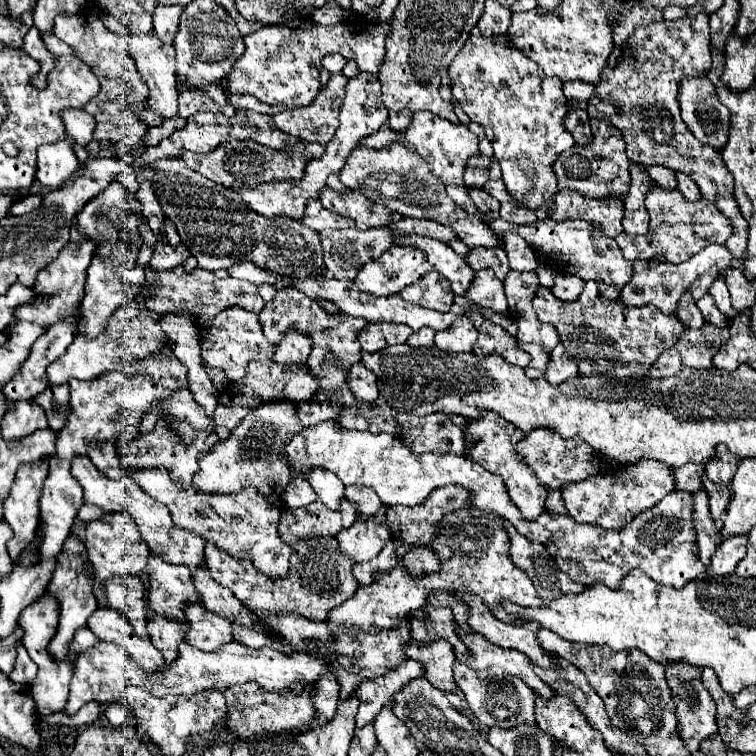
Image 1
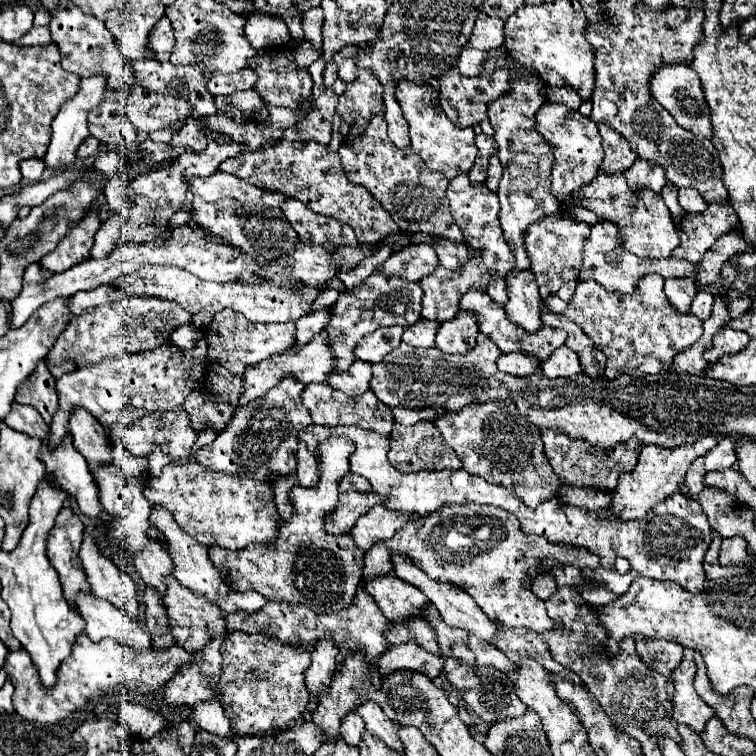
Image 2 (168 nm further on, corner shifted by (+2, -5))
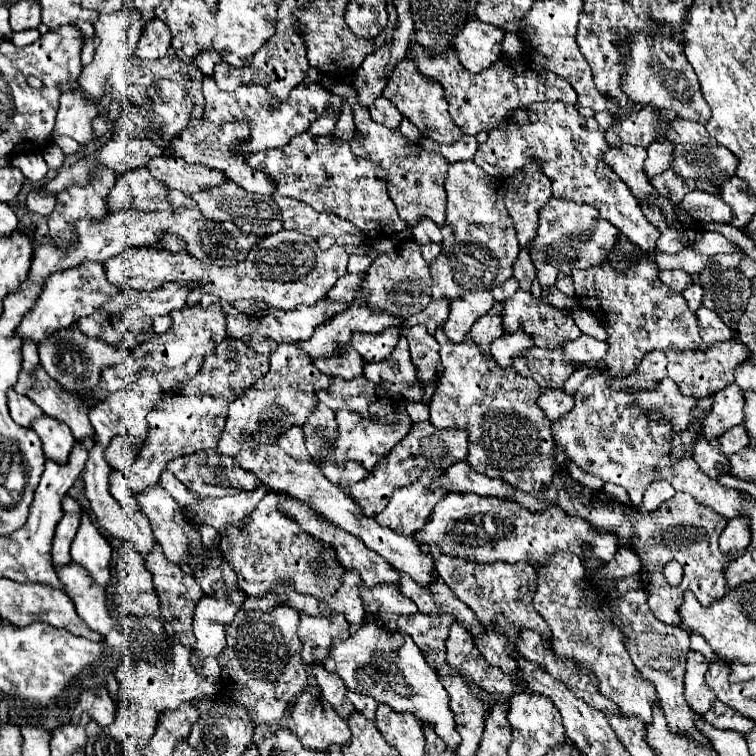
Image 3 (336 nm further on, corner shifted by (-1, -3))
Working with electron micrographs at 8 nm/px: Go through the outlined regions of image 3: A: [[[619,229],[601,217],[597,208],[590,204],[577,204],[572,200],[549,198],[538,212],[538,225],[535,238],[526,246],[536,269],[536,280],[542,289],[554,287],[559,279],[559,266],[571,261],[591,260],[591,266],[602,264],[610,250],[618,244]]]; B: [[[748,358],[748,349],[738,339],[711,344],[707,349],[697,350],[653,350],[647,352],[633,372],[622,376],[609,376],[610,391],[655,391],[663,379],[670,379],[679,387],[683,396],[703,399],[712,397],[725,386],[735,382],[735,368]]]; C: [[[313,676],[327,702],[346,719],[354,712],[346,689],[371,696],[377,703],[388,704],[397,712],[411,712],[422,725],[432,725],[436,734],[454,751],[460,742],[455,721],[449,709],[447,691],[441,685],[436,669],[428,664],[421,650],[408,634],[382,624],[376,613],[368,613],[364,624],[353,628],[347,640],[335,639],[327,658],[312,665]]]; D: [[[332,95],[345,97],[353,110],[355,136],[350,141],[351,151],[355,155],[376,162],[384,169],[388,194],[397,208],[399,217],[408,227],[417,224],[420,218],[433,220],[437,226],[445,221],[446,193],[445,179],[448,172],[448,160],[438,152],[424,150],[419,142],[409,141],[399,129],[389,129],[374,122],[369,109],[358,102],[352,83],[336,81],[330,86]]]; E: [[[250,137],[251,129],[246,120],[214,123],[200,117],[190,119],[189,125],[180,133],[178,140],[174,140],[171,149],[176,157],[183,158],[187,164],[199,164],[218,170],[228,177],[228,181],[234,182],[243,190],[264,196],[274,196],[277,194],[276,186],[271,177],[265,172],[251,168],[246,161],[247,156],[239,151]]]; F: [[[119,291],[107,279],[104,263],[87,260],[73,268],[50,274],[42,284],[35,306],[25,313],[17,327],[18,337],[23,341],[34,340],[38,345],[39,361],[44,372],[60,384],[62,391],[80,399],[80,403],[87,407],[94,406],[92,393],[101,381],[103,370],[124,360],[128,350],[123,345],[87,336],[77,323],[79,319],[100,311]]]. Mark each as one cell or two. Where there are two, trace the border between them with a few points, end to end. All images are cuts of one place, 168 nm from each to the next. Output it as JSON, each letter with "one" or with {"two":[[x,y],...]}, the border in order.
{"A":"one","B":"one","C":{"two":[[322,662],[322,665],[327,670],[339,676],[346,688]]},"D":"one","E":"one","F":{"two":[[76,324],[60,327],[37,344]]}}

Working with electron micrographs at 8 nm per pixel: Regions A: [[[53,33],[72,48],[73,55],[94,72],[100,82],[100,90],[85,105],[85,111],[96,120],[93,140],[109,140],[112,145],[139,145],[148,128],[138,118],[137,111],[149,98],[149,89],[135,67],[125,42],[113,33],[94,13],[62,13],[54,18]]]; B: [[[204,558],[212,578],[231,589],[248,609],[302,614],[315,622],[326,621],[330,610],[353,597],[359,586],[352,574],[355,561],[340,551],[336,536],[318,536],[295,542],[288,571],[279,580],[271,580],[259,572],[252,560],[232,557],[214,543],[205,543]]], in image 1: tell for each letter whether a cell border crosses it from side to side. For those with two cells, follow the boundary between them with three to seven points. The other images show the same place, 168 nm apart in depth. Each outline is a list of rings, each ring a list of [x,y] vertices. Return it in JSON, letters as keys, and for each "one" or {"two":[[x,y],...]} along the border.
{"A":"one","B":"one"}

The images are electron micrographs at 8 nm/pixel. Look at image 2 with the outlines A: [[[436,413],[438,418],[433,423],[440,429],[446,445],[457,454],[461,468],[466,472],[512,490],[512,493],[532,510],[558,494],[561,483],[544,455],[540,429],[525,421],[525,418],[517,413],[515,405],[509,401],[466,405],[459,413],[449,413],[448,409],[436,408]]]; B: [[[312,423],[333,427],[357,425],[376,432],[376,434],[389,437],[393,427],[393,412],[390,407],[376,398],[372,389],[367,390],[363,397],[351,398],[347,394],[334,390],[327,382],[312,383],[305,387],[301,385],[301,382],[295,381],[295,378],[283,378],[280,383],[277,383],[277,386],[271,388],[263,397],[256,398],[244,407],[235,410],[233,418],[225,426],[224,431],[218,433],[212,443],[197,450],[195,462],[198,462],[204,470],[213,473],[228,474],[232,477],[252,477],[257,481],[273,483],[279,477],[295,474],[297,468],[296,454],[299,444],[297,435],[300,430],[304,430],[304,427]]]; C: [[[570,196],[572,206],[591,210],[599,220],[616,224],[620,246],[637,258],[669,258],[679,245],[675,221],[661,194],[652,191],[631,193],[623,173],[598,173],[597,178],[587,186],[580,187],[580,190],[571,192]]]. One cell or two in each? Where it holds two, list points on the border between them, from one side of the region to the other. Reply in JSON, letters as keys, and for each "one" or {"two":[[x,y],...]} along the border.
{"A":"one","B":{"two":[[304,386],[300,393],[300,401],[308,411],[312,422]]},"C":"one"}

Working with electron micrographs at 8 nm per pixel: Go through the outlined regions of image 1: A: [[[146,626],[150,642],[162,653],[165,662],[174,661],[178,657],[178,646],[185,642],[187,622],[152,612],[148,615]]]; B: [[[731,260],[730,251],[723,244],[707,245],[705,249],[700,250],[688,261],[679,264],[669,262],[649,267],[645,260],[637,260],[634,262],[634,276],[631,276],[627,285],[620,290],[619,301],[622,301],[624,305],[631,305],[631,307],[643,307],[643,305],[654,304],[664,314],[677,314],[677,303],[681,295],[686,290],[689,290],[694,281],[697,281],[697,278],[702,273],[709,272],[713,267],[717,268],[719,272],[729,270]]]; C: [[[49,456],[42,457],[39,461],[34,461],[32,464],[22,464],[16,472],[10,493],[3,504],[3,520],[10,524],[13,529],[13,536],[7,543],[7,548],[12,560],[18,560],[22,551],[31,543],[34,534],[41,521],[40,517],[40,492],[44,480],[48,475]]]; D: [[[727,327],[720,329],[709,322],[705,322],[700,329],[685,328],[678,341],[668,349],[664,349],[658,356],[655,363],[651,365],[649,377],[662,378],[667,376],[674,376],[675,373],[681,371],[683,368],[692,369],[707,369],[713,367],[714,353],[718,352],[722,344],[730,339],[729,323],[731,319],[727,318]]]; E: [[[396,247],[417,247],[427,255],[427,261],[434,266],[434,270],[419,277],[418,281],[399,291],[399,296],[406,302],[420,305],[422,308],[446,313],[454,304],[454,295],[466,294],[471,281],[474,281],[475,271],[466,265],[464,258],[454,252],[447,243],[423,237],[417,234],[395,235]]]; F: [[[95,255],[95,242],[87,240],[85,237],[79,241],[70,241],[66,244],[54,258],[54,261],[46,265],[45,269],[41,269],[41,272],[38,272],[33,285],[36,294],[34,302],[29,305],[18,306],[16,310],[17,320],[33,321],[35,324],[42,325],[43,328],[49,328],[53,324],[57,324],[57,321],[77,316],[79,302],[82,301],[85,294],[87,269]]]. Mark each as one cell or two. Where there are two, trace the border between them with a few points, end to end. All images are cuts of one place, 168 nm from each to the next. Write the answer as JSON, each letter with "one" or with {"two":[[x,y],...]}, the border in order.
{"A":"one","B":"one","C":"one","D":"one","E":{"two":[[434,270],[450,284],[451,290],[455,294]]},"F":"one"}

